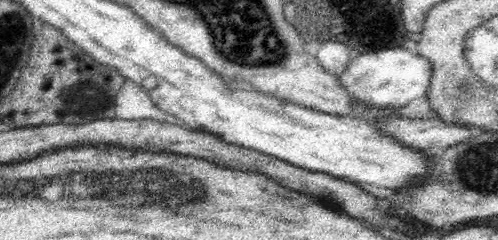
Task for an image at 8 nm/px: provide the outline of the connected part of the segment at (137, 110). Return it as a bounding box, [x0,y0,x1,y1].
[114,79,181,124]

